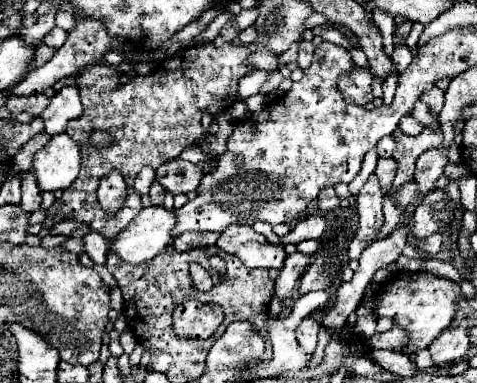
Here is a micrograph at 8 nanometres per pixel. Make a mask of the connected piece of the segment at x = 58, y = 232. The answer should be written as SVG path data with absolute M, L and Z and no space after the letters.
M63 220L49 230L51 236L85 236L87 232L89 226L81 226L79 222L69 222L69 220Z

